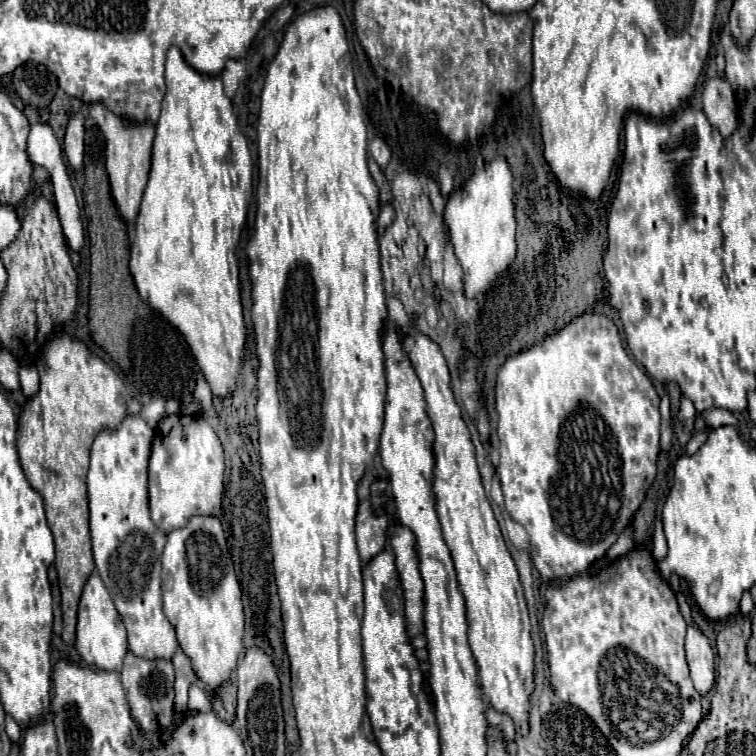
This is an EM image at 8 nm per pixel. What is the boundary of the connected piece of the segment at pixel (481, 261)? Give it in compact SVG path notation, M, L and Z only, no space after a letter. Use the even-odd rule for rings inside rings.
M494 158L486 164L484 174L470 178L462 190L450 194L444 208L444 226L448 228L454 256L464 270L464 296L474 298L480 292L486 292L516 256L514 190L506 158Z

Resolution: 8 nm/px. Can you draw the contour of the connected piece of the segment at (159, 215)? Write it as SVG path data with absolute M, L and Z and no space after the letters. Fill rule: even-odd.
M172 46L166 54L166 90L168 92L162 100L162 112L160 112L160 120L156 126L156 138L154 138L154 148L152 148L152 170L150 170L148 186L146 186L144 196L142 196L142 206L140 206L140 214L138 214L136 230L134 230L134 240L132 240L130 274L134 278L136 290L142 296L142 300L146 304L150 304L150 308L158 310L172 326L176 326L182 332L182 336L190 344L190 352L196 358L200 372L204 374L204 380L208 382L208 386L212 390L212 396L218 400L224 400L240 388L238 374L240 374L244 344L246 344L246 324L244 324L242 302L240 302L240 272L238 272L236 244L238 244L242 228L246 223L248 204L252 200L252 156L250 156L244 134L238 130L238 120L234 116L232 102L222 90L222 80L218 76L206 76L206 74L200 74L194 68L190 68L184 62L182 52L176 46Z

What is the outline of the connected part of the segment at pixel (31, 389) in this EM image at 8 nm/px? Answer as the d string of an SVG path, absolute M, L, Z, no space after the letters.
M20 366L20 386L26 398L38 392L38 372L34 366Z

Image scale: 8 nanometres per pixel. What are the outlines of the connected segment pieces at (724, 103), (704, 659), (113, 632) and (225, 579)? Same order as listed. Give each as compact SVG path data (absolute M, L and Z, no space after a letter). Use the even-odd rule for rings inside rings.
M714 76L708 78L702 92L704 114L708 116L710 124L720 130L722 136L732 136L738 128L738 102L728 82Z
M690 626L684 640L684 650L694 688L700 696L706 696L714 688L714 652L704 632Z
M94 572L82 592L80 608L78 608L78 628L76 628L76 650L84 658L84 662L98 670L122 670L122 660L128 652L126 642L126 628L120 620L118 610L114 608L114 602L102 584L102 578Z
M194 516L184 528L168 534L162 552L164 614L174 624L178 644L204 684L208 696L216 696L220 684L232 678L244 636L242 588L234 574L226 536L218 518Z

